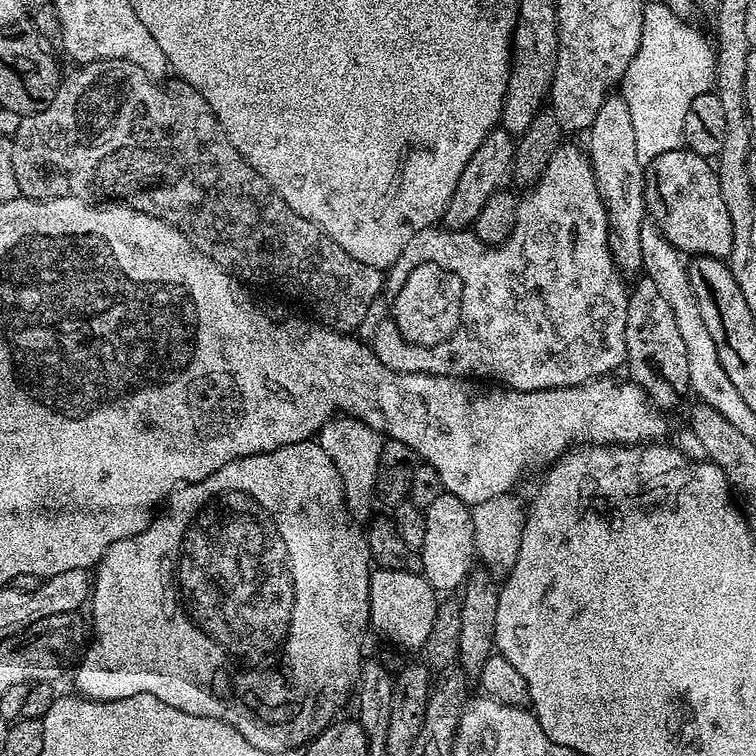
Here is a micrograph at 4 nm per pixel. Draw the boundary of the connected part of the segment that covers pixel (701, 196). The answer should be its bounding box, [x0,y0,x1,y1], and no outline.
[644,146,734,258]

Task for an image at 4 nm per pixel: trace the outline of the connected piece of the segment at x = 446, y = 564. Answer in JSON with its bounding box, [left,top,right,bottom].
[418,493,476,592]

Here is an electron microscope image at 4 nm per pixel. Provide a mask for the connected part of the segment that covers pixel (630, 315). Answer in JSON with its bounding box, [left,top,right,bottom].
[626,278,689,405]

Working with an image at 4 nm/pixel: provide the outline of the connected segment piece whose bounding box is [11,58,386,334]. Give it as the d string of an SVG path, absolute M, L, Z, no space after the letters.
M97 58L89 64L79 65L72 72L63 77L59 88L56 89L54 98L45 104L40 112L31 112L29 116L23 117L18 126L15 136L11 137L12 157L14 158L14 178L18 178L18 190L20 196L30 200L52 200L55 196L62 198L74 198L85 202L119 202L127 204L130 208L138 208L141 212L156 216L164 220L167 224L173 224L187 240L192 243L203 254L208 257L212 263L223 268L225 272L231 272L233 277L241 281L252 284L265 284L268 288L277 288L280 292L285 292L288 296L300 296L300 300L306 307L312 308L311 315L319 323L332 328L336 332L355 333L361 327L370 310L370 302L381 299L383 288L386 288L386 276L383 271L374 266L366 266L366 262L358 262L358 258L350 258L334 238L330 238L326 232L323 232L314 222L302 218L276 191L270 186L270 182L226 138L226 130L220 125L220 119L210 110L206 98L194 86L185 84L183 80L173 79L173 84L160 83L153 78L142 66L134 66L134 62L129 60L109 60L107 58Z

